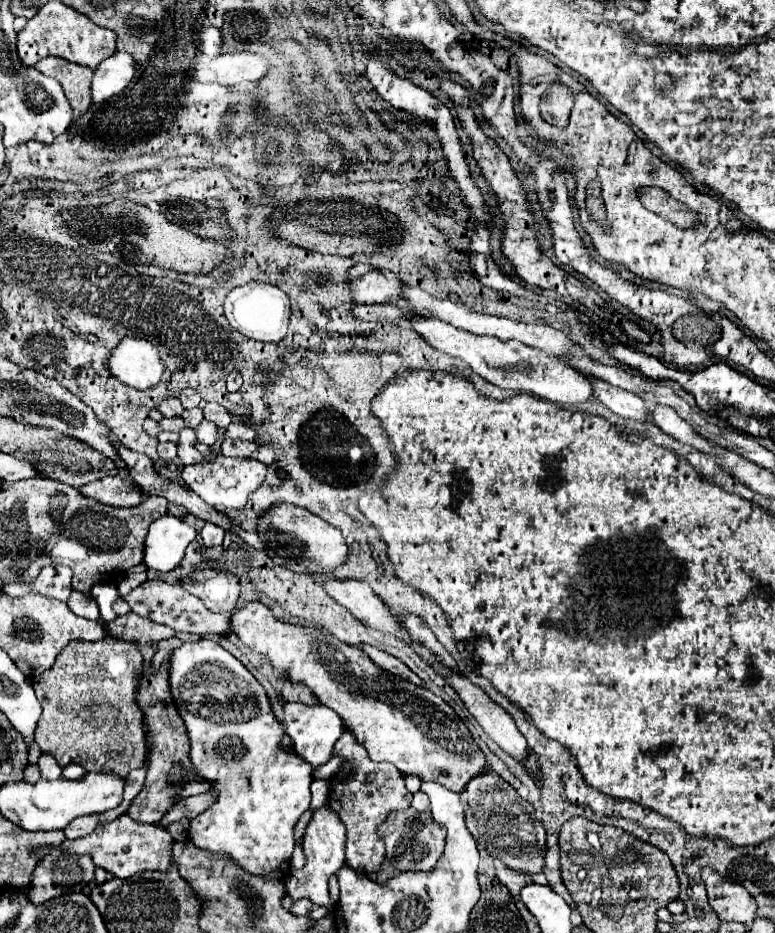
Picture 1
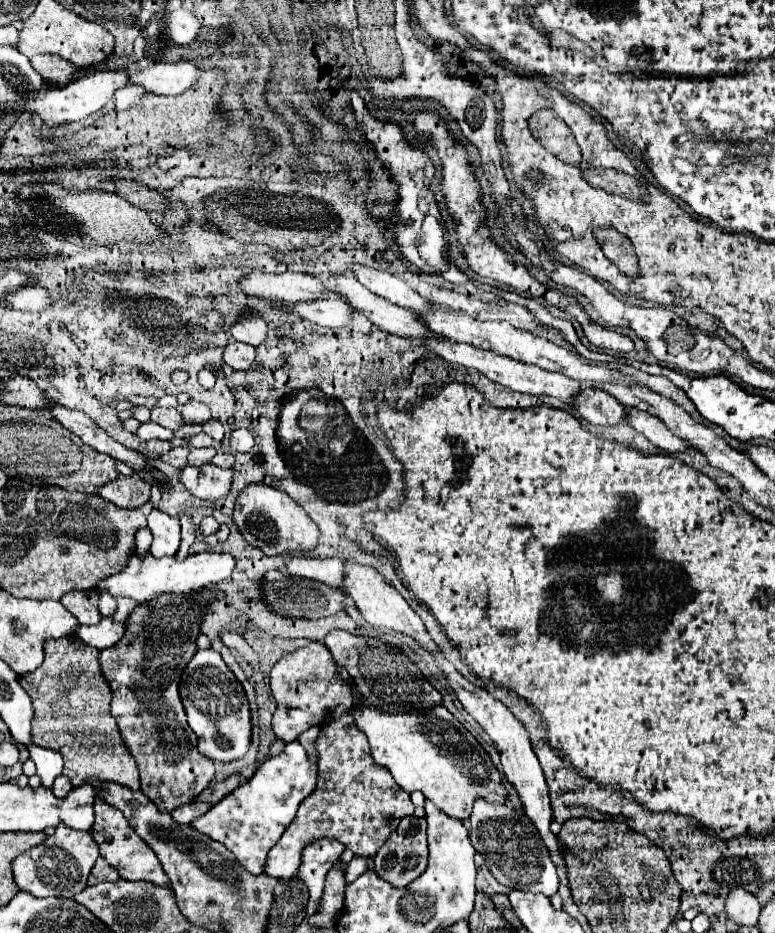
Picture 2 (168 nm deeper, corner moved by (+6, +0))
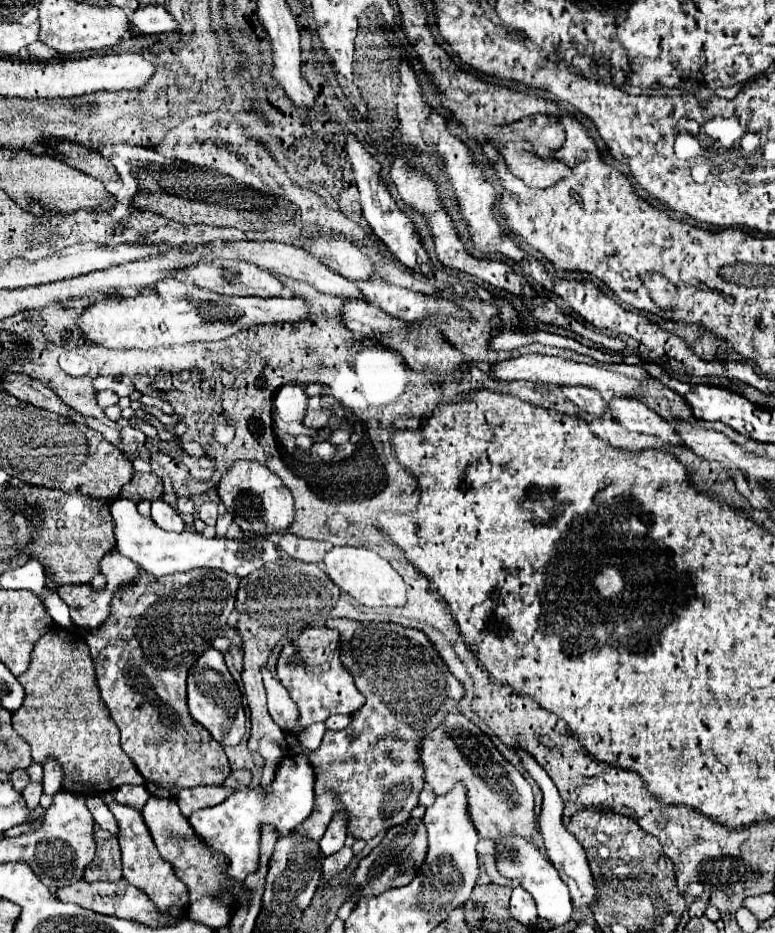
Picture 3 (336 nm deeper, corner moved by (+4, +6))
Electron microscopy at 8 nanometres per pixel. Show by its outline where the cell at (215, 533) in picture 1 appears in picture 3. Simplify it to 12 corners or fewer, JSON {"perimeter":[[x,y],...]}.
{"perimeter":[[205,502],[199,508],[199,518],[215,526],[217,504]]}

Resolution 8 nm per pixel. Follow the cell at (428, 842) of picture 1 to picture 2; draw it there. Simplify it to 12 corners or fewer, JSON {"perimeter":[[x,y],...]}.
{"perimeter":[[403,818],[375,872],[405,888],[427,868],[427,824]]}

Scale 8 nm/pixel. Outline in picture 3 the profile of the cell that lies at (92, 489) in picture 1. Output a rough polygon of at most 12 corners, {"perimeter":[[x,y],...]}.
{"perimeter":[[153,472],[133,474],[121,488],[121,498],[141,502],[163,494]]}

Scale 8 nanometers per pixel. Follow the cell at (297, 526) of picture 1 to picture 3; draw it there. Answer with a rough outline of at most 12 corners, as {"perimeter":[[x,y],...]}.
{"perimeter":[[237,462],[219,496],[243,532],[285,532],[287,486],[259,462]]}

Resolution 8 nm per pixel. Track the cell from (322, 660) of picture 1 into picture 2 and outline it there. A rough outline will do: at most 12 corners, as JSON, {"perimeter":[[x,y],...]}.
{"perimeter":[[445,706],[351,712],[373,760],[461,822],[509,792]]}

